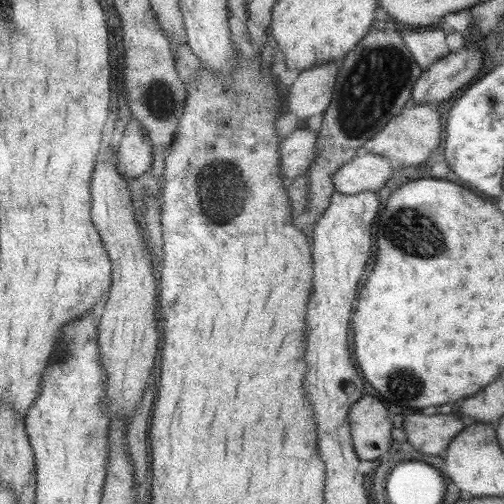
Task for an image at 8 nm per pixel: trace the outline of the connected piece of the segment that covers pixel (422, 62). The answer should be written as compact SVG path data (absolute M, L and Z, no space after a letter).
M433 28L399 30L401 38L409 50L415 64L425 70L431 63L450 52L445 42L445 31Z

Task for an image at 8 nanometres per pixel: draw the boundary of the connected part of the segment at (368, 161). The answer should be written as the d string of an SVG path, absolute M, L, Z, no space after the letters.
M366 153L341 164L332 177L334 191L359 194L365 190L378 191L392 174L394 163L389 159Z

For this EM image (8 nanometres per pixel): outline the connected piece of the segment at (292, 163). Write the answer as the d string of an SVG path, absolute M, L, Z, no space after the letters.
M303 128L295 130L279 144L279 167L282 180L289 182L295 177L303 176L317 156L316 143L318 132Z

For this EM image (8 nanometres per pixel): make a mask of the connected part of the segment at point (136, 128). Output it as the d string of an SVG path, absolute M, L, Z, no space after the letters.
M131 120L123 131L116 154L116 166L126 179L139 179L150 170L152 147L147 131L137 120Z

